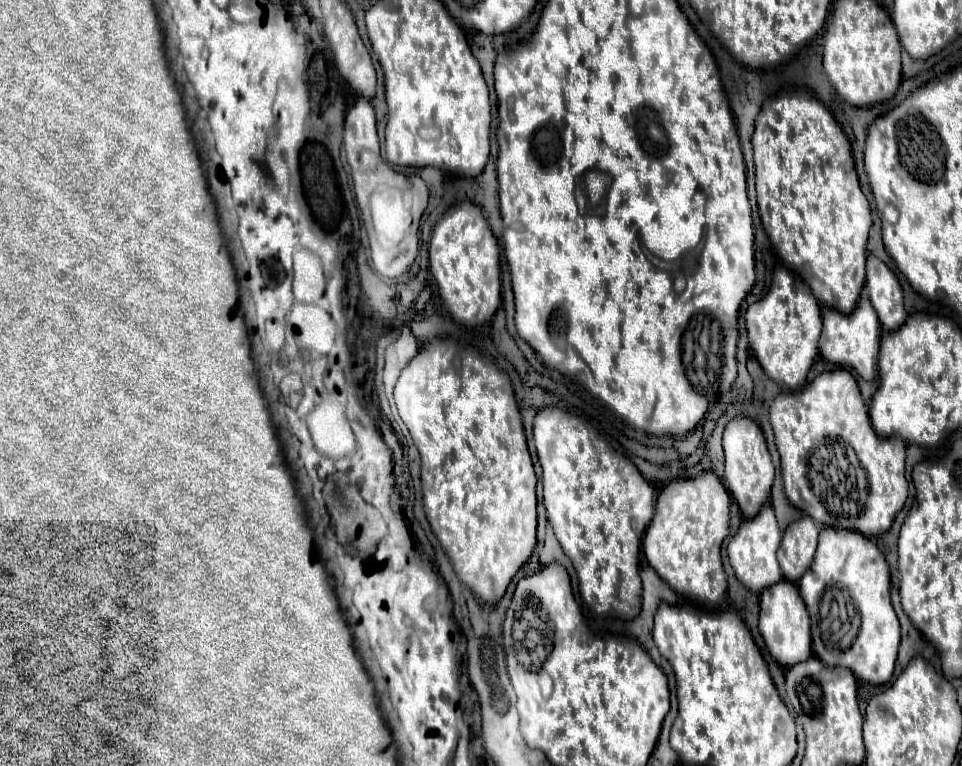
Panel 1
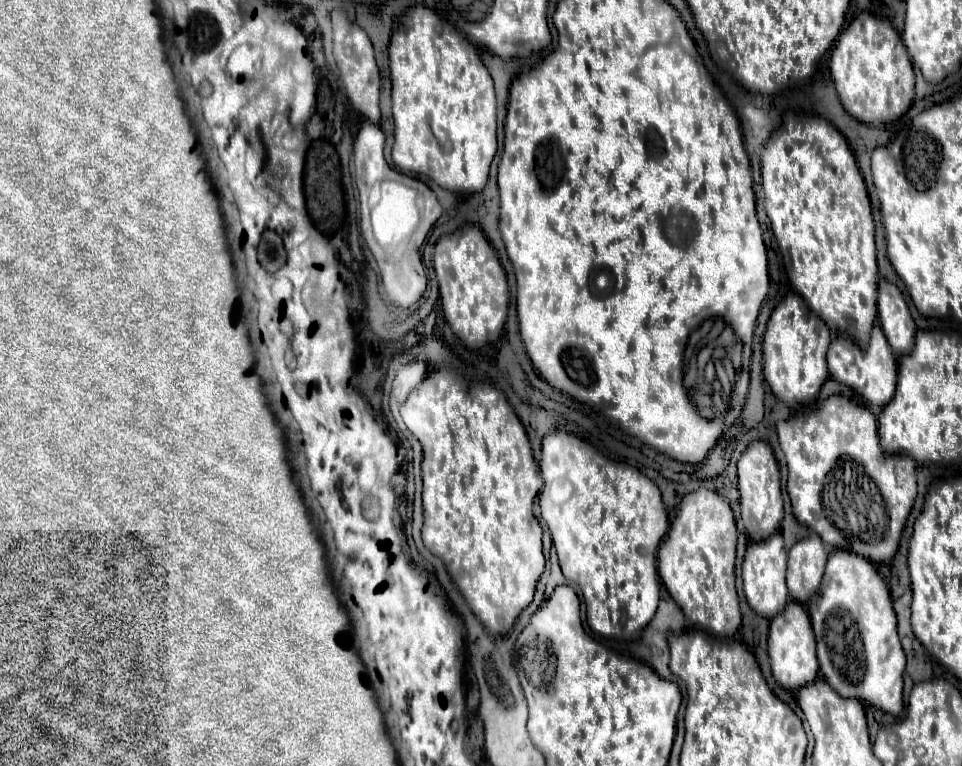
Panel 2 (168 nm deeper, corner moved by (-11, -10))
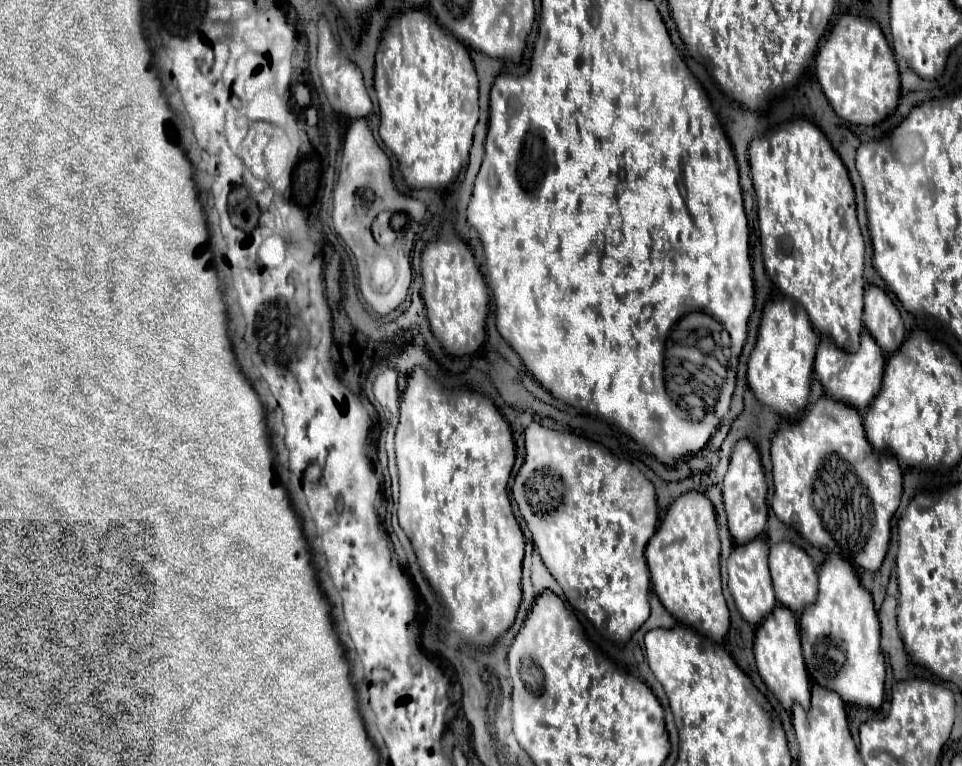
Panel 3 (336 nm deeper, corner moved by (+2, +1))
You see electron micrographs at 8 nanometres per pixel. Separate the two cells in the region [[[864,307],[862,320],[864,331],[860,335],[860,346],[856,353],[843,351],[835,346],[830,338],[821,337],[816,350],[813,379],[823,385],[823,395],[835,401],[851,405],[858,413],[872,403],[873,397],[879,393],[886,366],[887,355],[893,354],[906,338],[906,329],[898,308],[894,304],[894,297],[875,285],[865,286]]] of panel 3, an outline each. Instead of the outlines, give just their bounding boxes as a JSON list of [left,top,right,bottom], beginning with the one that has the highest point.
[[862,285,906,355],[813,330,887,413]]

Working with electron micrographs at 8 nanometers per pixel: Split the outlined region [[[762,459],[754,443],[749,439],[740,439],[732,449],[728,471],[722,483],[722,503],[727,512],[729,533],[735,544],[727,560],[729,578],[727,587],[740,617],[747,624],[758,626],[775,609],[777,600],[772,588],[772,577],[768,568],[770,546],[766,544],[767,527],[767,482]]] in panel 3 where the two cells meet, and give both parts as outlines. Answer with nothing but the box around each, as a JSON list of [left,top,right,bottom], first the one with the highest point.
[[722,439,767,545],[727,538,778,627]]

